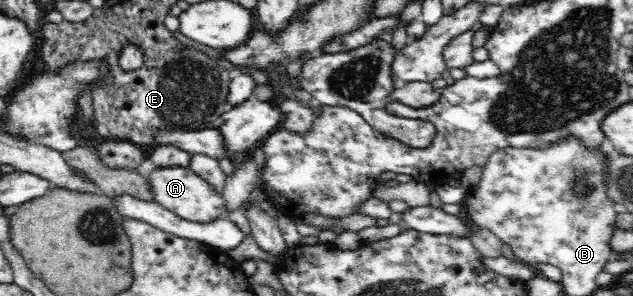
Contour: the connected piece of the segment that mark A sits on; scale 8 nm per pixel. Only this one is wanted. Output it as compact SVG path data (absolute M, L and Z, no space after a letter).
M155 167L147 175L147 184L154 202L185 221L207 223L227 216L222 194L211 189L209 183L199 178L189 167Z

